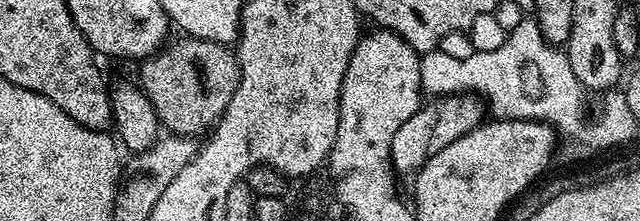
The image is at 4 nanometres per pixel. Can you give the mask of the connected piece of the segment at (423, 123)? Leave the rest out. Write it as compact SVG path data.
M440 95L429 103L421 104L419 111L415 113L398 131L392 140L392 167L397 174L415 174L442 147L450 147L458 139L462 139L470 131L474 131L482 124L480 117L480 107L470 95Z

